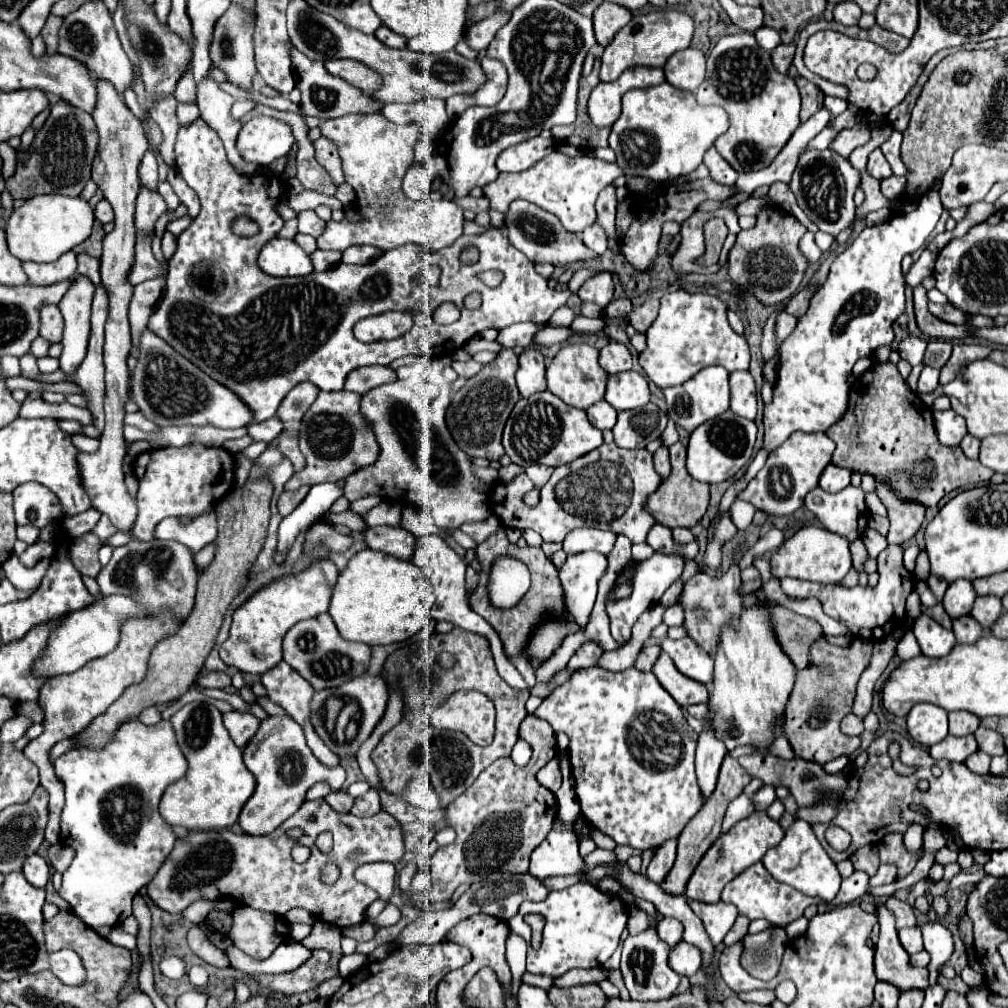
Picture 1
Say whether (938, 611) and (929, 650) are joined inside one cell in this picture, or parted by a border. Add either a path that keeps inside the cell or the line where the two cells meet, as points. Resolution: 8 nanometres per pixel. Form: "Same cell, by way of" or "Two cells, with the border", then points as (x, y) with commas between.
Two cells, with the border (923, 614), (932, 617), (932, 619), (934, 619), (936, 623), (942, 625), (942, 627), (945, 627), (949, 630), (953, 630)

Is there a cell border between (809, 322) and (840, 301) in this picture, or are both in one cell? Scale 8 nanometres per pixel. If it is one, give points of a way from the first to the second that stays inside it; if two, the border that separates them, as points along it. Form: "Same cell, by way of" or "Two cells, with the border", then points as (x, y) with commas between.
Same cell, by way of (824, 313)

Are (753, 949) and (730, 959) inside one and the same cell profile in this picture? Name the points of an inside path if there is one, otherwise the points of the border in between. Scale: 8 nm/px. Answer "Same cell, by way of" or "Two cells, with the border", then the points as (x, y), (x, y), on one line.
Two cells, with the border (741, 939), (744, 944), (744, 950), (740, 959), (742, 967), (753, 978), (761, 979), (762, 981), (772, 980)

